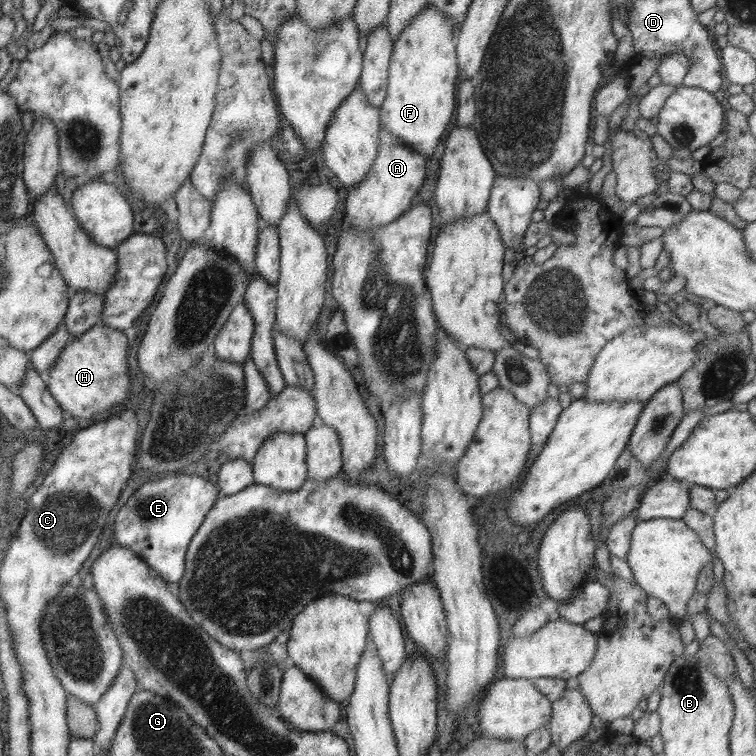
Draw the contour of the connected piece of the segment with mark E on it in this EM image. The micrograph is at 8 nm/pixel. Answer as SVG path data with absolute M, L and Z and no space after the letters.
M188 472L151 480L135 489L119 510L114 523L114 544L133 550L164 580L177 588L185 571L188 545L208 511L218 500L221 488L213 475L192 476Z

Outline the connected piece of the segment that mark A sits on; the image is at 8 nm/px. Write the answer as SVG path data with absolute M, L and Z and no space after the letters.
M382 124L379 132L378 154L363 181L347 188L346 214L352 218L351 227L372 232L398 218L418 198L418 190L426 176L426 161L422 153L410 148Z

